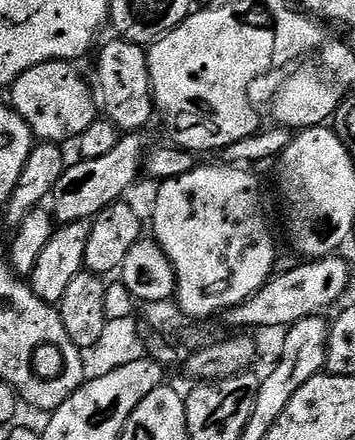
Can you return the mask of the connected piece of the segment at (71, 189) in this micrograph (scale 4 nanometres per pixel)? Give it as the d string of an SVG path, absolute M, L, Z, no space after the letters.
M141 132L127 133L119 136L116 147L108 151L100 159L78 159L67 164L64 175L60 175L60 183L56 183L52 194L52 212L58 225L67 225L77 221L90 221L97 217L104 207L121 201L127 195L130 184L138 177L138 172L144 169L144 154L148 146L142 142Z

